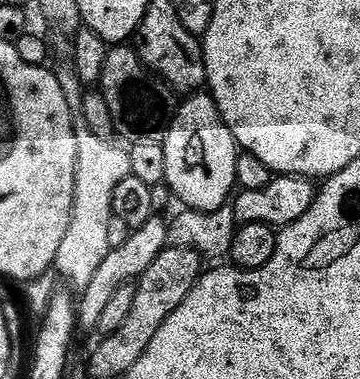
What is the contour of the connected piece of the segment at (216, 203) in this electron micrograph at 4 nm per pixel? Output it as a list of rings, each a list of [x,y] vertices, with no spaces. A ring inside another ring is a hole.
[[[201,94],[190,95],[193,96],[190,100],[182,102],[177,117],[175,112],[164,129],[164,183],[169,184],[170,190],[182,200],[181,204],[186,209],[210,212],[227,204],[229,191],[237,184],[239,149],[213,97],[208,94],[197,95]]]

